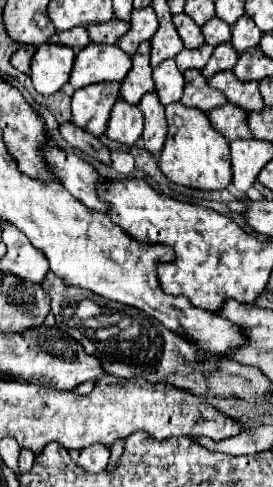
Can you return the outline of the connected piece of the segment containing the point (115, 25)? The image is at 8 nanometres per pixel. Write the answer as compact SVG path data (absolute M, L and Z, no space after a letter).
M114 17L108 23L94 23L94 25L88 25L86 29L94 43L116 43L116 39L130 29L130 23Z

